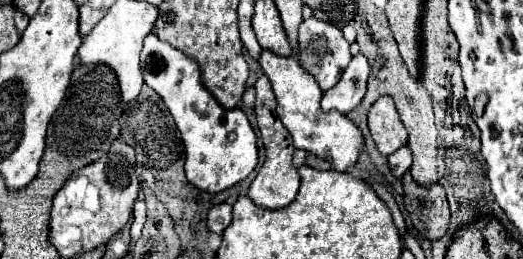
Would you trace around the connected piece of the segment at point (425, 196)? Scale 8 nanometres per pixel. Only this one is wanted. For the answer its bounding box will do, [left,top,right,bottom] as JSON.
[403,173,449,239]

